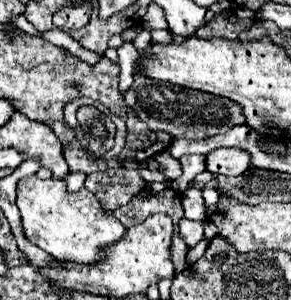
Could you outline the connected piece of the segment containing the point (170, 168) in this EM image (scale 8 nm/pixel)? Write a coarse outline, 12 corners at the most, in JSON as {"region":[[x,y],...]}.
{"region":[[167,150],[157,158],[165,178],[179,178],[179,160]]}

